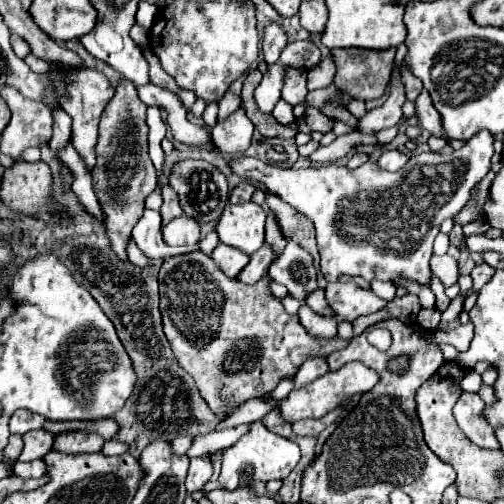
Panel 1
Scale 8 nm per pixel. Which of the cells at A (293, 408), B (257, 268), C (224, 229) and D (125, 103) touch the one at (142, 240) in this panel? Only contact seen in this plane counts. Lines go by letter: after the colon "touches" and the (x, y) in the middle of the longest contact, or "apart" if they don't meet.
A: apart
B: apart
C: apart
D: touches (136, 223)

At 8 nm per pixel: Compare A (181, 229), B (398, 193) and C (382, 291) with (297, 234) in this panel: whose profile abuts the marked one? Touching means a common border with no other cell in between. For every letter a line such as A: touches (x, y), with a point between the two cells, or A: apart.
A: apart
B: touches (298, 212)
C: apart

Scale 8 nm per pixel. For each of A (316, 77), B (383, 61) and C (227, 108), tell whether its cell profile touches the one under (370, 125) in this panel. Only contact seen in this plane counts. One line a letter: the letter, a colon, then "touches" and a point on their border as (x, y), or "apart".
A: apart
B: touches (391, 75)
C: apart

